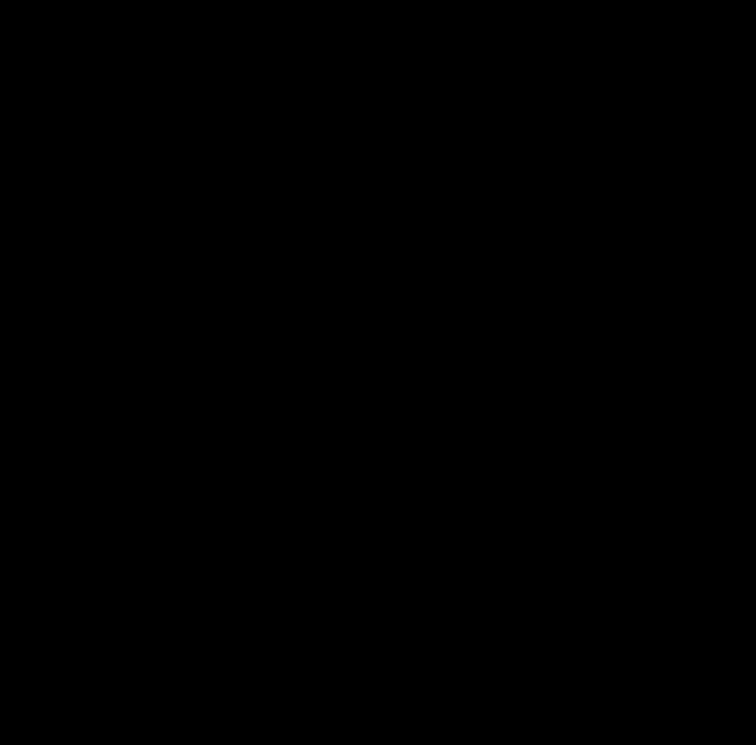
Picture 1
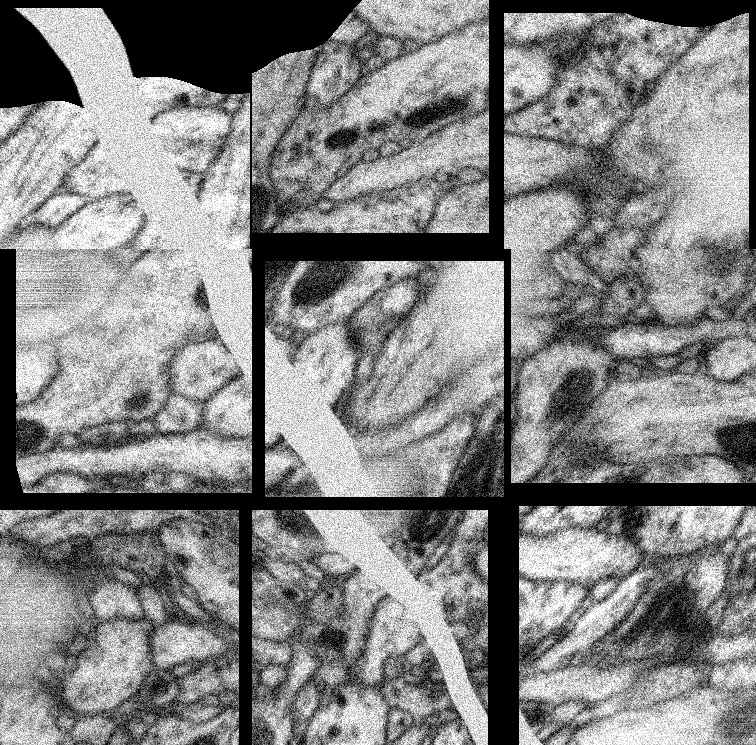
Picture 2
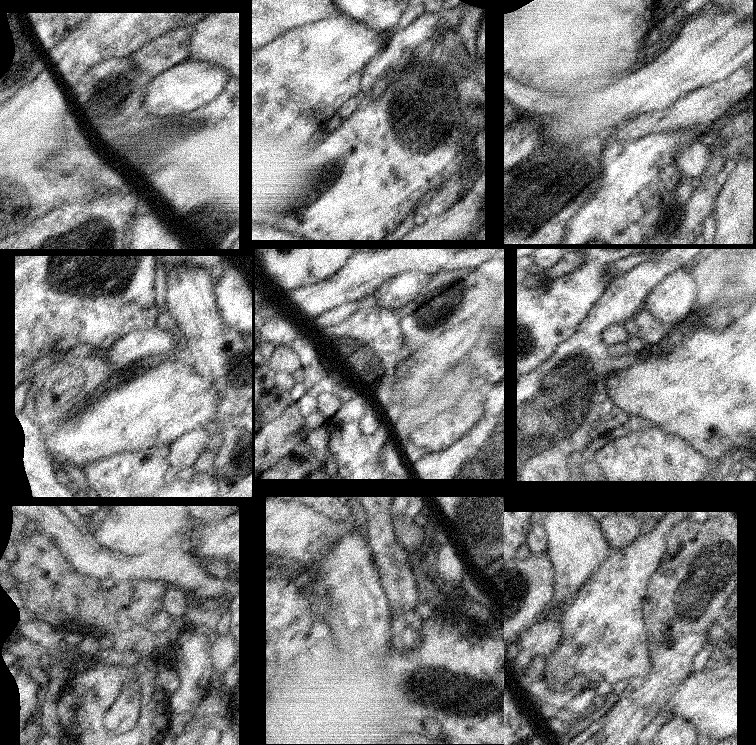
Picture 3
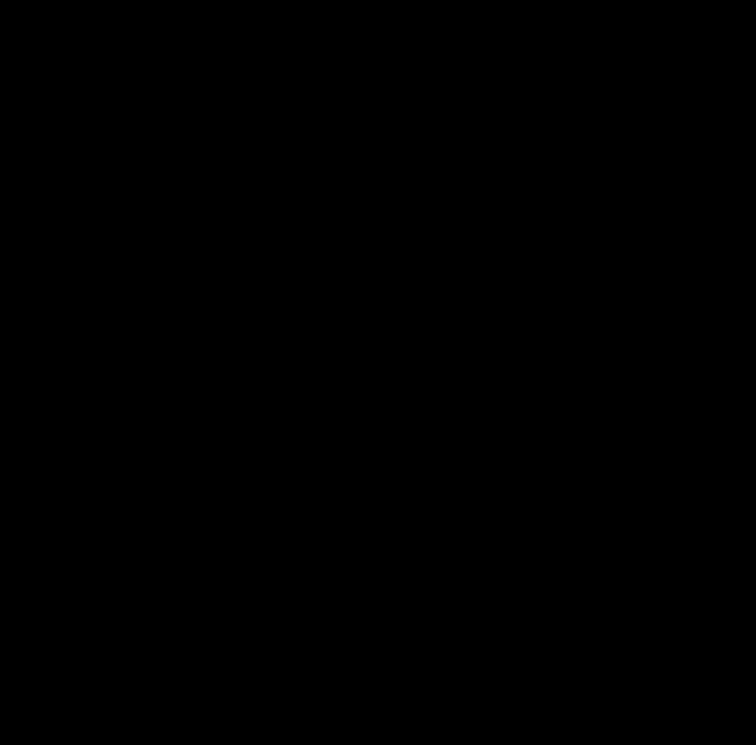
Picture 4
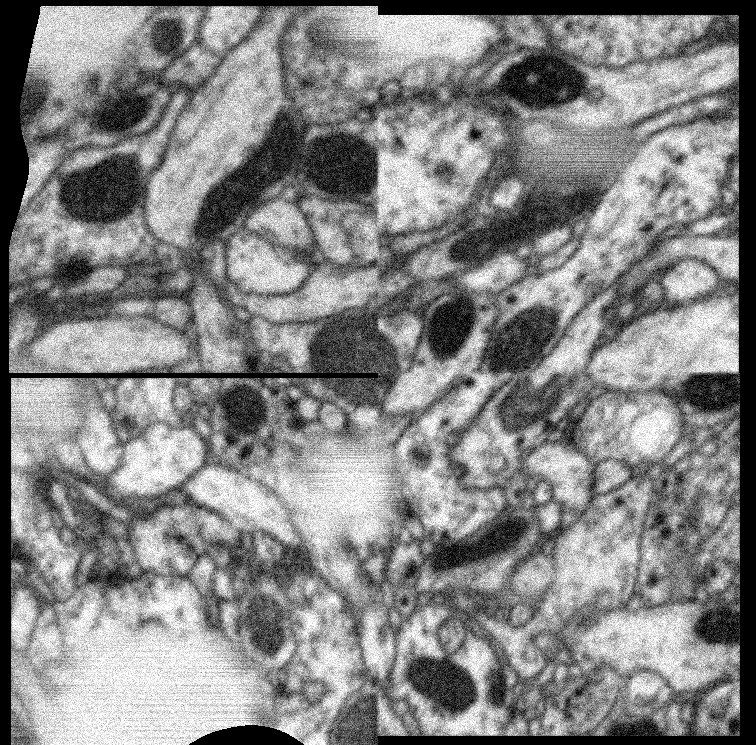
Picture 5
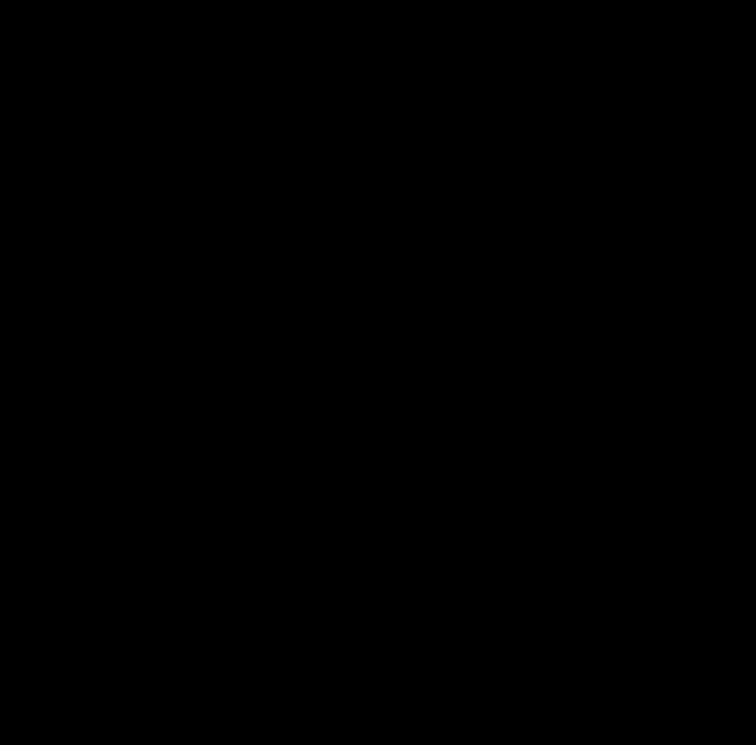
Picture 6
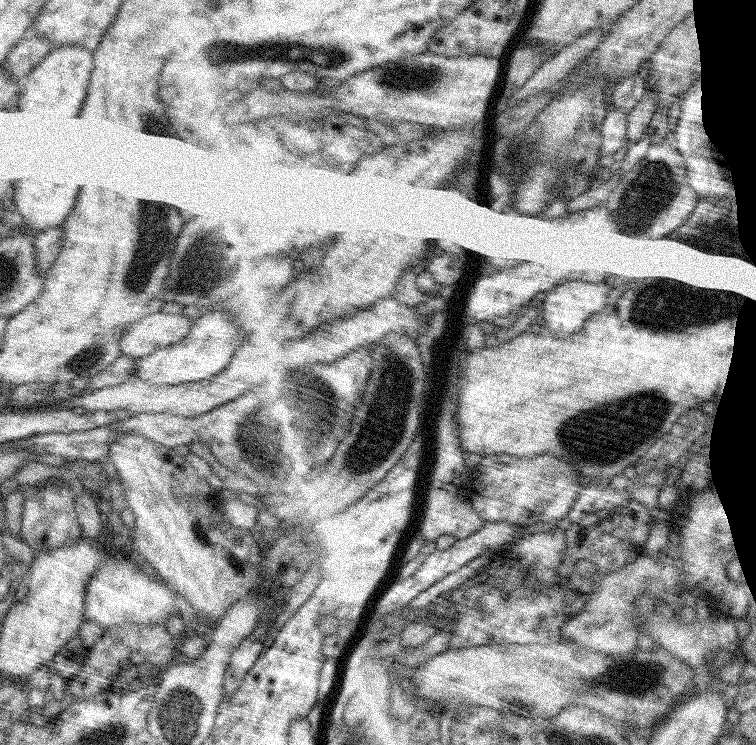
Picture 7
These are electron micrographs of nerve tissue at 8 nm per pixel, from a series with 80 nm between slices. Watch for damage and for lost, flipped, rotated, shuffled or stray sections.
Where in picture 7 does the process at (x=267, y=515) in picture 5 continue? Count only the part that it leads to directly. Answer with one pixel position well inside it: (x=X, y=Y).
(x=122, y=592)

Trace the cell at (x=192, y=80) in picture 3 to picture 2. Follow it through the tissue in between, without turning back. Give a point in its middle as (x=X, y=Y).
(x=98, y=229)

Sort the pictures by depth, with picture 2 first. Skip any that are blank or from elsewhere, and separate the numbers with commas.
2, 7, 5, 3

